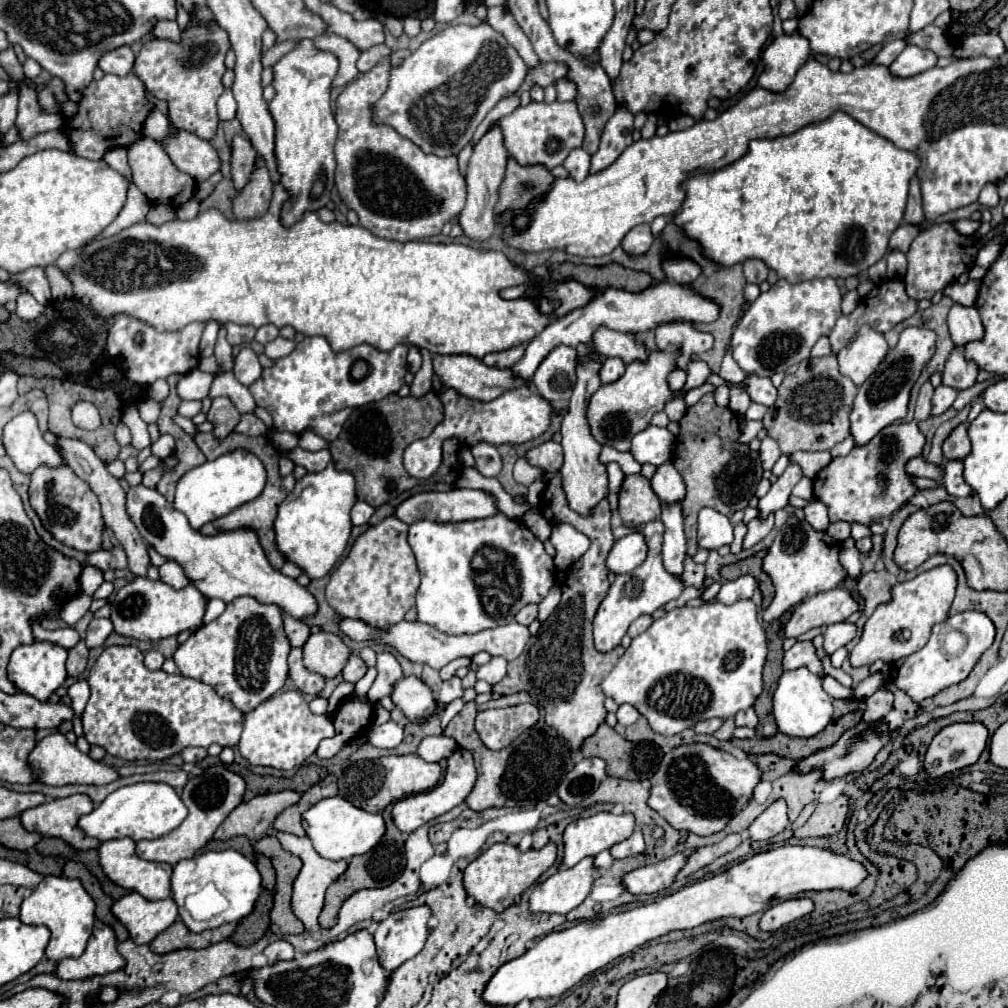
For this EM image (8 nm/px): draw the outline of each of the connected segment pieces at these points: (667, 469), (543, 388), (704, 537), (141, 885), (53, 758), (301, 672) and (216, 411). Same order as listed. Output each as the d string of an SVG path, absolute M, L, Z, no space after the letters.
M668 461L656 469L656 475L652 477L652 489L662 499L662 503L672 505L676 501L682 501L686 495L684 481L680 473L674 469L674 465Z
M558 345L540 363L532 385L548 401L568 401L576 385L576 349Z
M704 507L698 513L698 545L702 549L718 549L732 543L732 523L716 509Z
M128 837L124 839L112 839L112 841L104 841L98 849L100 853L100 865L104 869L104 873L108 875L110 881L114 881L116 885L136 891L142 897L156 901L156 899L168 899L170 897L170 875L172 875L172 865L168 863L154 863L154 861L144 861L136 855L134 851L136 843Z
M50 733L42 741L38 741L38 745L28 757L28 763L36 779L46 785L106 785L118 779L116 767L104 765L90 759L86 753L80 753L76 745L72 745L62 733Z
M292 649L290 657L288 657L288 665L290 665L290 679L294 681L294 685L298 687L300 693L304 695L318 695L324 689L324 677L310 673L304 663L302 663L302 649Z
M218 397L218 399L212 399L206 419L214 425L212 433L216 435L216 439L226 439L238 425L240 413L236 411L236 407L228 397Z

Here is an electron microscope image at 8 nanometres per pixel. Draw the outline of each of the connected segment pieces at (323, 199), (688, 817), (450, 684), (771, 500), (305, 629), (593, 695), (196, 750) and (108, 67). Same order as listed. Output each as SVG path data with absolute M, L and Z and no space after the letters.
M310 39L284 55L274 65L274 89L276 97L270 101L270 115L276 123L274 135L274 159L276 169L282 175L280 183L288 193L288 201L282 205L280 221L284 227L292 227L302 219L306 211L316 213L326 207L334 189L334 143L338 125L330 109L330 85L338 71L338 61L332 53L318 51Z
M694 743L672 749L664 755L658 771L652 775L648 805L660 813L674 829L684 829L694 835L714 835L752 799L754 787L762 773L750 759L736 759L726 751L710 745Z
M452 677L452 679L448 679L448 681L444 681L442 683L442 689L438 691L438 701L440 703L444 703L444 705L448 705L450 701L454 701L454 699L458 699L458 697L462 697L462 685L460 685L460 679L458 677Z
M788 465L784 475L778 477L778 481L770 487L770 491L760 499L758 503L758 519L766 519L770 513L782 509L788 505L788 497L792 493L792 487L802 479L802 469L798 465Z
M284 613L284 627L286 627L286 635L288 635L292 647L302 647L306 643L306 639L310 635L310 627L306 623L296 621Z
M552 475L542 495L542 515L550 523L570 523L580 533L590 539L590 549L570 567L568 579L562 583L562 601L554 609L554 613L540 625L538 635L526 643L522 655L508 665L506 677L492 687L498 695L512 695L518 691L526 691L532 699L544 709L548 727L560 731L560 735L570 743L572 751L580 751L584 739L596 733L600 723L606 719L604 699L606 695L600 689L604 677L614 669L618 659L624 653L598 653L592 643L592 619L608 593L608 569L606 557L614 545L614 537L610 531L610 507L608 501L602 499L588 515L580 515L568 507L562 479L560 475Z
M186 747L184 751L182 751L182 759L186 761L186 763L198 763L198 761L202 761L206 757L206 749L204 747Z
M128 45L112 49L100 59L98 67L104 73L114 73L114 75L120 75L120 77L128 75L132 71L132 67L134 67L134 53L132 53L132 49Z

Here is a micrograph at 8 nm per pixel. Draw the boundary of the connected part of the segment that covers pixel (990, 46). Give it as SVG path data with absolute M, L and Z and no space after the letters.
M996 31L990 33L978 33L978 35L970 35L958 49L954 49L954 57L990 57L996 59L1004 53L1004 43L1000 39L1000 35Z

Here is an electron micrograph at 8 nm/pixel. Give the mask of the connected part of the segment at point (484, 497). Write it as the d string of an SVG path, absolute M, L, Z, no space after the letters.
M452 489L446 493L418 493L410 499L406 499L398 509L396 517L404 521L406 525L412 525L416 521L428 519L428 521L440 521L440 523L456 523L456 521L472 521L472 519L484 519L496 515L496 499L494 495L486 491L476 489Z

